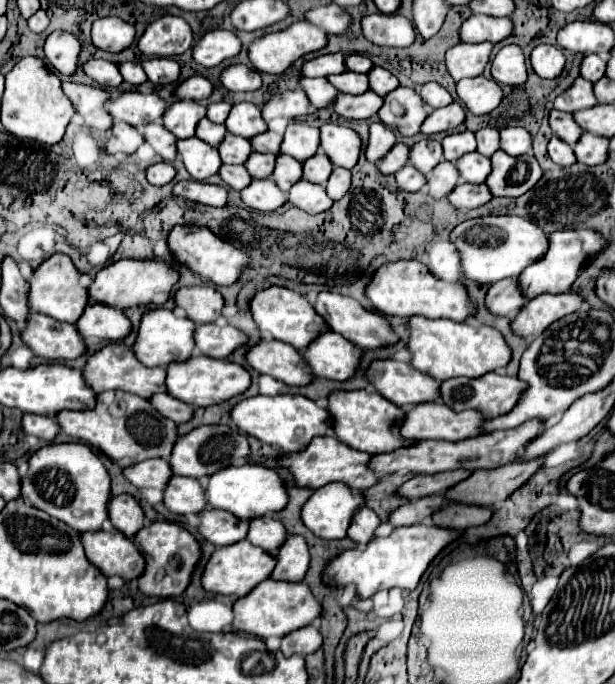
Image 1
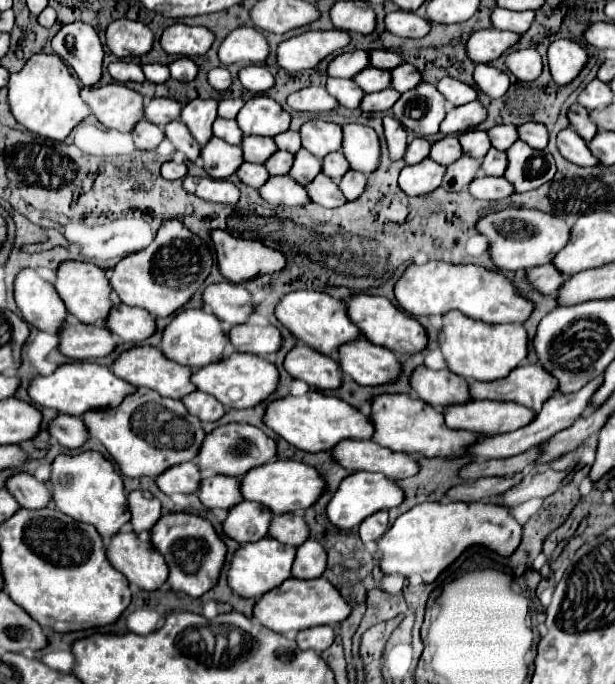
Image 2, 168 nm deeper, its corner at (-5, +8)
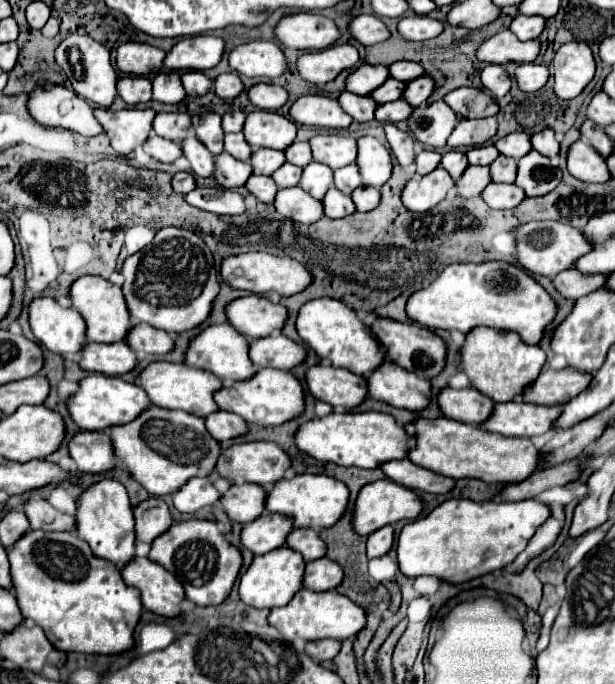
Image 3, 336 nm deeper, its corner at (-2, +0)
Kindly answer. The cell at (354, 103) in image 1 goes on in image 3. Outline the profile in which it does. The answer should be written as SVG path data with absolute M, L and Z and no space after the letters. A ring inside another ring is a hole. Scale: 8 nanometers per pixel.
M398 99L398 101L392 101L392 103L384 103L384 105L378 105L376 109L376 119L378 121L390 121L390 123L398 123L398 121L406 121L410 115L412 115L412 105L408 105L408 101L404 99Z

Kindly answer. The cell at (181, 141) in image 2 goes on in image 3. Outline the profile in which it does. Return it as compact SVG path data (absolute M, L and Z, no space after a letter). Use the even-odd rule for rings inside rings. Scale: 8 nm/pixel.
M196 135L180 141L180 147L184 151L184 157L190 161L192 171L198 177L212 177L214 175L216 157L212 153L208 153L208 149L202 145L202 141Z

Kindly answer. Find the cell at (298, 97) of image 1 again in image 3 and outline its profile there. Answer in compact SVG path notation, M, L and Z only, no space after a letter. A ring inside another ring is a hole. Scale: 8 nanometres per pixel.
M304 95L294 101L290 115L300 125L326 127L326 129L346 129L354 121L340 107L338 99L326 95Z

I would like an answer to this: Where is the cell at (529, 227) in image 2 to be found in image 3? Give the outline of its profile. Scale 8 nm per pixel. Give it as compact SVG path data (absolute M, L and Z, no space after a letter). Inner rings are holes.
M532 221L516 229L516 259L534 275L554 277L560 271L574 269L576 261L590 251L592 245L584 237L584 233L580 229L574 229L572 225L564 225L558 221Z

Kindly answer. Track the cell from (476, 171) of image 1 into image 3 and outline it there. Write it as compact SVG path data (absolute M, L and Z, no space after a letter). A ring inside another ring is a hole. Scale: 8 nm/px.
M500 155L492 165L490 165L492 181L494 183L514 183L516 179L516 161L510 157Z

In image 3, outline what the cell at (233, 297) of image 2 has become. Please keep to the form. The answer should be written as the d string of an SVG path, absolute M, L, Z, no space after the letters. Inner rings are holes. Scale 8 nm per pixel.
M246 295L232 301L226 309L230 325L256 341L280 331L288 319L288 309L282 303L270 303L264 295Z

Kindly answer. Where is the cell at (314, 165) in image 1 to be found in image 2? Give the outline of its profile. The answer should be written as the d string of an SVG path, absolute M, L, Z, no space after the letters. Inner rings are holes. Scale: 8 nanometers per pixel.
M329 153L327 157L323 157L323 173L327 177L331 177L333 181L339 181L349 169L349 163L347 159L343 157L343 153Z

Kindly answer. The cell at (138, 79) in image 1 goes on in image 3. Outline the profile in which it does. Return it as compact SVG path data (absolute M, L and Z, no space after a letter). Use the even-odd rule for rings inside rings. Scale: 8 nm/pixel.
M168 71L168 73L158 73L154 77L154 99L160 103L180 103L186 97L186 91L180 81L180 73Z

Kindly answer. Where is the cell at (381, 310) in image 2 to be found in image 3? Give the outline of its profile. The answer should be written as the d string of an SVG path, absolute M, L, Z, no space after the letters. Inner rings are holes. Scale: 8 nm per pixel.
M380 317L372 325L372 333L388 349L388 355L386 355L388 361L394 361L396 365L400 365L400 367L416 373L418 377L424 377L424 379L432 379L442 373L442 369L446 365L446 343L434 331L424 329L420 325L414 325L414 323L400 323L394 319Z

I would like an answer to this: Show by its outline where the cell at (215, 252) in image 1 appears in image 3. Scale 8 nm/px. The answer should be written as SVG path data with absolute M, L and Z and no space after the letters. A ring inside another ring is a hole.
M244 253L244 255L228 257L222 263L220 275L222 275L224 283L228 283L230 287L242 289L248 293L258 293L258 295L276 291L282 297L290 297L290 295L304 291L312 283L312 273L302 263L298 263L290 257L276 257L270 253Z

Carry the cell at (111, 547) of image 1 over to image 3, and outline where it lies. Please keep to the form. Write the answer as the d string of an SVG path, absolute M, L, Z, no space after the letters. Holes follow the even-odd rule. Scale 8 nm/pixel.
M136 557L122 569L122 577L128 585L140 589L144 609L168 619L182 613L180 603L186 599L184 589L162 565L146 557Z

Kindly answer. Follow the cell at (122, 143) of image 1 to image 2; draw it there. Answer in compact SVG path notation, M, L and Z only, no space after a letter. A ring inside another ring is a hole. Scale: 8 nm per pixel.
M139 121L139 125L135 125L135 129L131 131L133 141L137 145L137 149L153 149L163 141L163 129L159 125L153 125L149 121Z

